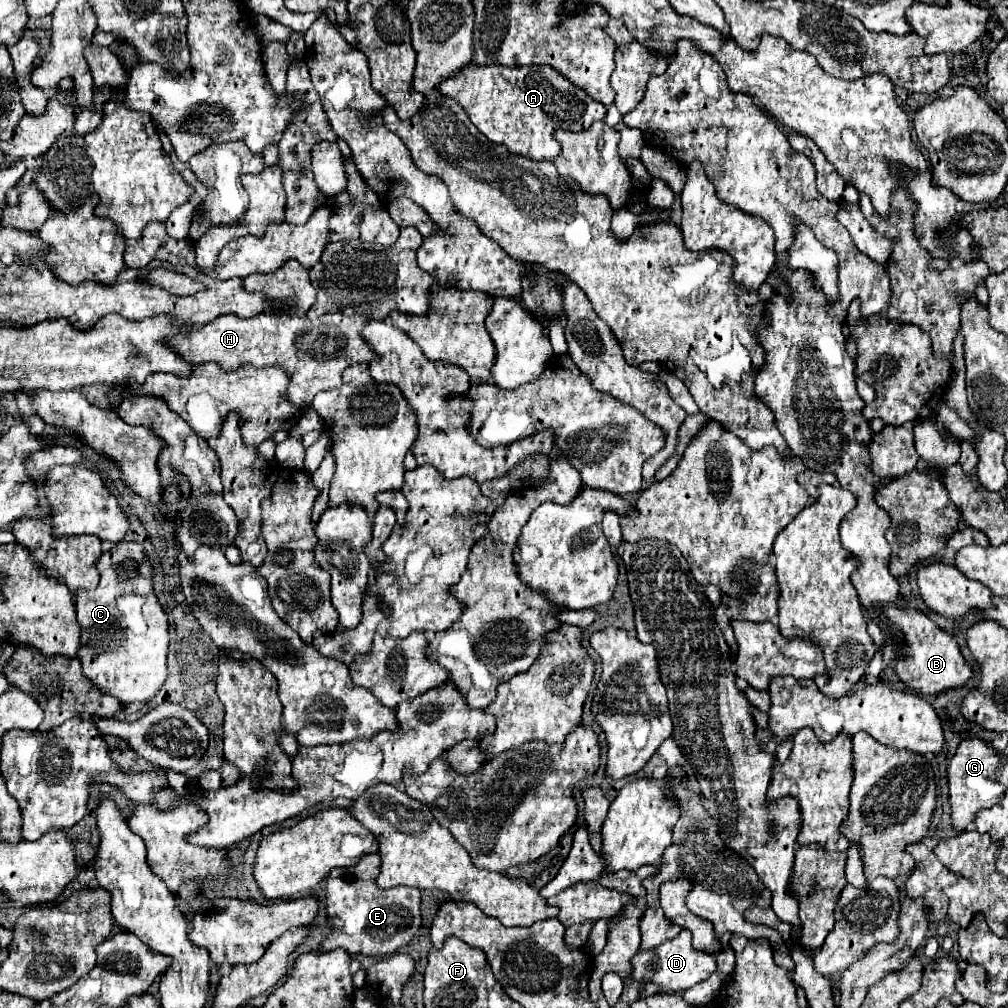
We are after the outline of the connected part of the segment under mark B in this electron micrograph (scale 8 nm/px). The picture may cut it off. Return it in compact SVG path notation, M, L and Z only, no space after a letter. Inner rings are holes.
M898 606L888 608L882 614L894 622L894 628L906 640L906 658L896 664L896 674L908 686L908 690L914 690L922 696L932 696L950 688L962 688L974 676L972 666L964 660L958 648L958 642L946 630L936 626L926 614Z

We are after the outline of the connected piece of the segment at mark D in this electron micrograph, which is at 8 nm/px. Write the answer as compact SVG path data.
M682 930L676 940L668 940L666 944L648 950L648 952L638 952L632 958L632 966L634 966L634 978L640 982L652 982L662 986L668 992L680 992L680 990L688 990L698 982L704 982L710 978L710 974L716 970L716 960L712 954L700 952L696 948L692 948L690 942L690 930Z

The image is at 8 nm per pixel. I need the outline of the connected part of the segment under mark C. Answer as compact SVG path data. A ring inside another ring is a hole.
M120 542L114 544L110 550L102 552L100 560L96 560L96 568L100 572L98 588L76 592L76 602L74 602L82 630L82 648L78 652L78 658L82 660L84 674L100 690L120 698L124 704L132 704L134 700L148 700L158 694L168 676L166 654L170 644L168 616L154 592L152 562L138 542Z

